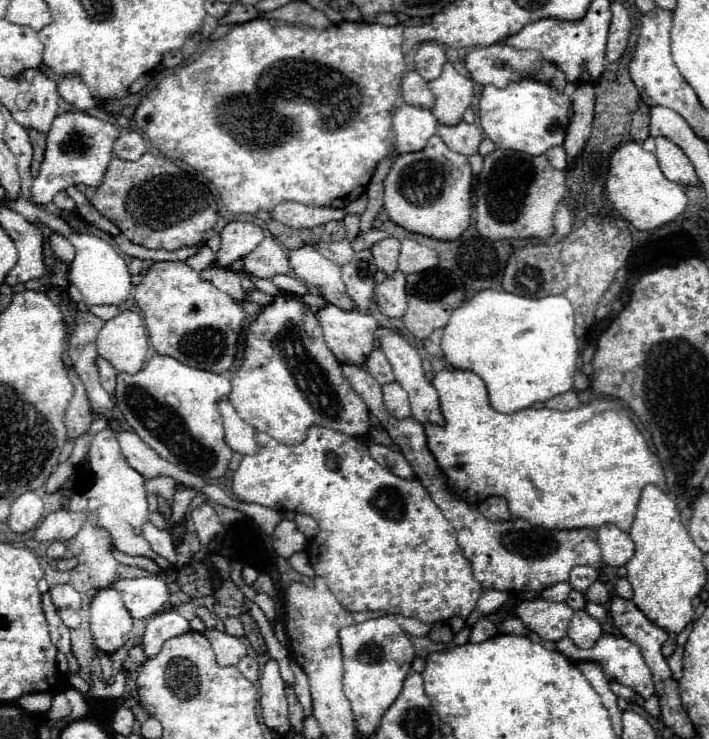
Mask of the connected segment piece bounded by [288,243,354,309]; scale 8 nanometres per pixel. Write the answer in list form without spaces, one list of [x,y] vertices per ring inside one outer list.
[[[304,243],[302,247],[292,249],[288,259],[290,259],[290,267],[296,273],[296,277],[302,279],[306,285],[314,285],[328,303],[338,305],[342,309],[354,307],[352,299],[348,297],[344,289],[340,267],[328,261],[314,245]]]

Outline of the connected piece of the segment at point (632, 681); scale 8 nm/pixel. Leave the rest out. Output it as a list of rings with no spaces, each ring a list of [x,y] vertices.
[[[602,633],[600,641],[596,641],[596,645],[592,645],[592,649],[580,649],[580,647],[576,647],[570,637],[564,637],[564,639],[558,641],[556,645],[558,645],[558,651],[564,653],[566,657],[570,655],[572,661],[584,661],[584,659],[586,659],[586,661],[596,663],[596,665],[602,669],[602,673],[606,675],[608,681],[618,681],[618,683],[622,683],[622,685],[634,689],[636,693],[640,693],[644,699],[648,699],[648,697],[654,693],[652,673],[650,673],[650,669],[648,669],[644,657],[642,657],[640,647],[638,647],[636,643],[632,643],[630,639],[622,637],[622,635],[616,637],[616,635],[612,635],[612,633]]]

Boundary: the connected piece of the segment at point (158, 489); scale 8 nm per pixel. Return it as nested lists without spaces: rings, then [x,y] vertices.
[[[168,476],[146,479],[146,483],[144,483],[144,485],[146,487],[146,491],[148,491],[147,499],[149,510],[156,511],[157,501],[159,498],[172,501],[176,484],[176,481]]]

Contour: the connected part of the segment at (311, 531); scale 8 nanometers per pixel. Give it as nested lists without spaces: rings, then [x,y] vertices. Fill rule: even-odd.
[[[296,513],[296,517],[294,517],[294,521],[296,521],[296,525],[298,525],[298,529],[308,537],[308,539],[312,539],[316,533],[318,533],[318,523],[312,519],[312,517],[308,517],[308,515],[300,515],[300,513]]]

